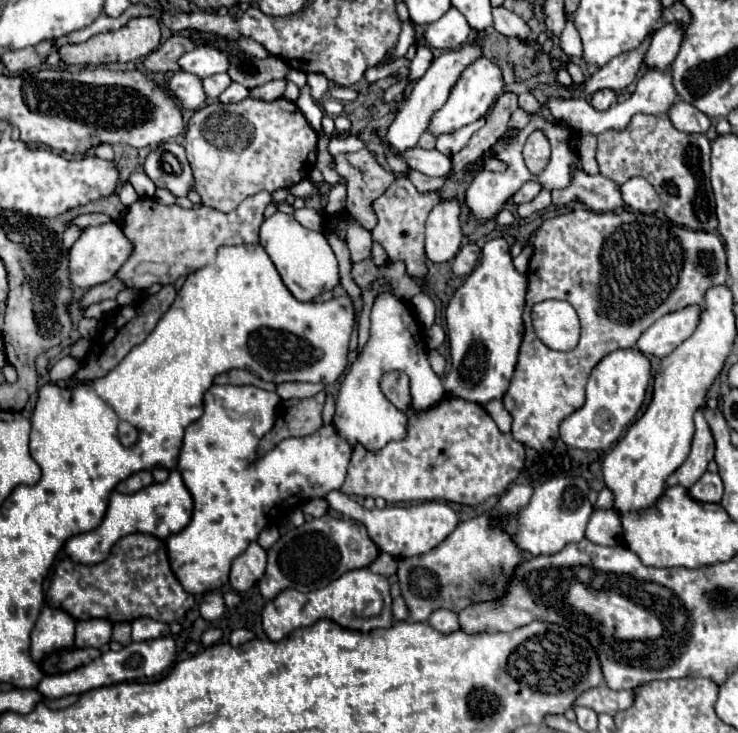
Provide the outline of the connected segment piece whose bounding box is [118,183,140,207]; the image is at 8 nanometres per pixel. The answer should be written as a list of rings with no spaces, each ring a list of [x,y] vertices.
[[[126,183],[124,187],[122,187],[122,191],[118,193],[118,197],[120,197],[120,201],[128,207],[128,205],[132,205],[134,201],[138,201],[140,199],[140,195],[134,191],[134,187],[130,185],[130,183]]]

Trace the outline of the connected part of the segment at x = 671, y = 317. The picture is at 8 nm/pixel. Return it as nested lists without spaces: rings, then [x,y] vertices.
[[[690,305],[676,313],[668,313],[660,317],[646,333],[642,333],[636,347],[646,355],[666,357],[694,333],[696,325],[700,323],[700,309],[704,307]]]

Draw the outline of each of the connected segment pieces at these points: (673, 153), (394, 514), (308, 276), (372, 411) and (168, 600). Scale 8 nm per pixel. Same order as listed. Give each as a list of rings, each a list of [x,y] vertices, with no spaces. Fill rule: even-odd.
[[[636,115],[626,131],[604,131],[598,135],[596,159],[600,173],[616,183],[644,177],[660,195],[666,217],[694,231],[718,227],[714,193],[710,187],[710,141],[706,135],[678,131],[666,115]]]
[[[342,491],[328,493],[326,501],[338,513],[342,513],[354,521],[364,523],[370,539],[380,547],[380,551],[390,553],[392,557],[398,557],[398,559],[422,555],[422,553],[436,549],[436,545],[440,545],[458,525],[458,515],[454,513],[454,509],[448,507],[446,503],[438,503],[438,501],[418,503],[418,505],[410,505],[410,507],[388,505],[384,509],[376,509],[376,507],[374,509],[362,509],[360,503],[356,503],[352,497],[344,495]]]
[[[276,211],[272,217],[264,219],[264,223],[260,227],[260,245],[270,255],[272,263],[276,265],[288,291],[300,301],[312,301],[322,291],[334,289],[340,283],[338,261],[336,261],[336,255],[330,249],[324,233],[302,227],[292,215]]]
[[[380,293],[370,313],[370,339],[352,361],[346,375],[342,377],[340,393],[336,397],[334,429],[352,447],[364,447],[370,453],[376,453],[386,443],[400,441],[406,437],[408,415],[396,409],[380,391],[380,379],[388,371],[406,371],[406,375],[410,377],[412,411],[416,413],[428,411],[444,399],[442,379],[432,371],[426,359],[426,339],[424,339],[422,325],[416,321],[406,301],[394,297],[392,293]],[[366,395],[374,395],[374,397],[366,397]]]
[[[132,533],[122,537],[110,551],[108,559],[98,565],[80,565],[68,557],[62,559],[54,569],[46,603],[56,609],[64,609],[74,619],[98,617],[110,623],[130,623],[138,617],[150,617],[172,623],[186,615],[194,605],[194,597],[184,591],[180,581],[176,581],[164,541],[148,533]]]

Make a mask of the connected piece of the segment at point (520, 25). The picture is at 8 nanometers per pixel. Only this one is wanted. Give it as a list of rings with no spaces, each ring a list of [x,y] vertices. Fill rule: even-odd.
[[[496,7],[492,9],[494,15],[494,27],[498,33],[506,35],[506,37],[516,37],[526,45],[532,45],[530,39],[530,27],[526,25],[526,21],[522,21],[518,15],[514,15],[512,11],[504,9],[504,7]]]

